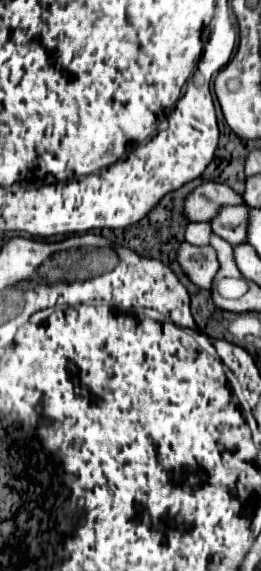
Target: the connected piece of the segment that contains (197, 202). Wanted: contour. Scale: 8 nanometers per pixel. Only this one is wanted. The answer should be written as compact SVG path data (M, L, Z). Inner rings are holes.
M206 182L200 184L184 202L184 212L192 222L210 222L222 206L244 204L242 194L234 192L226 184Z

